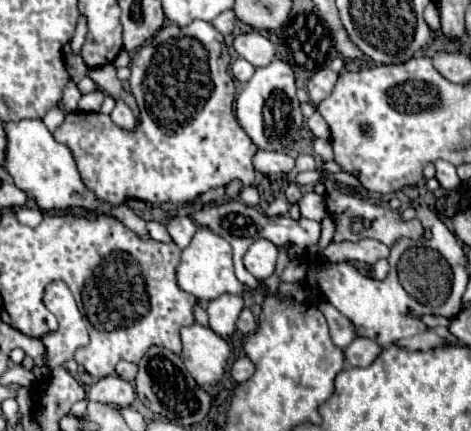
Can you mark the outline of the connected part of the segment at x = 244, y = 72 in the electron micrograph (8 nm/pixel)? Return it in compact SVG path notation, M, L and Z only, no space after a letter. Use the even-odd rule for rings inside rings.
M236 59L234 63L232 63L232 75L234 75L234 79L238 79L240 83L246 83L252 75L254 75L254 65L250 65L246 59Z

